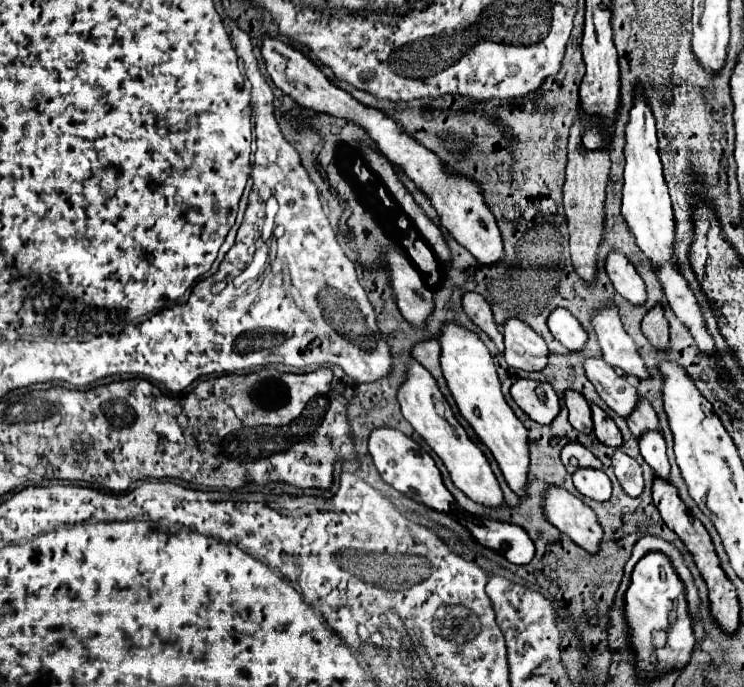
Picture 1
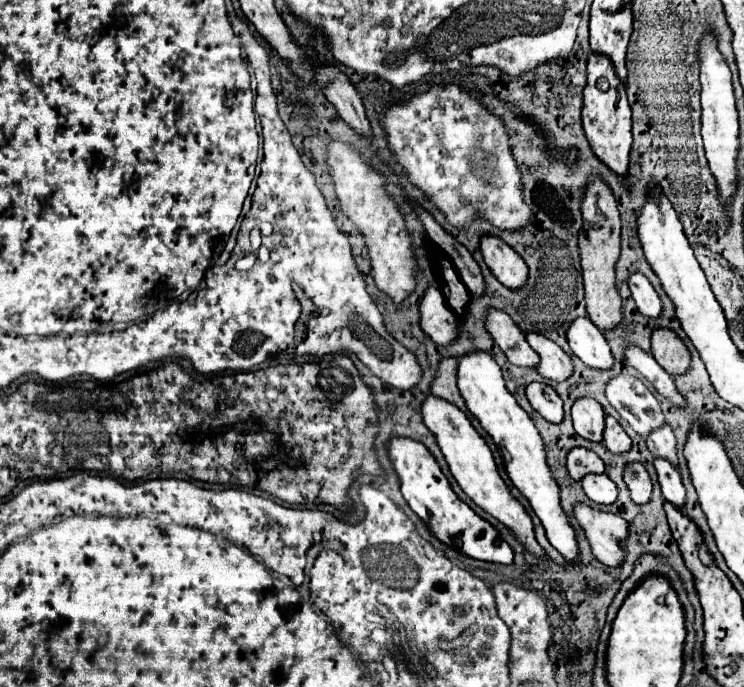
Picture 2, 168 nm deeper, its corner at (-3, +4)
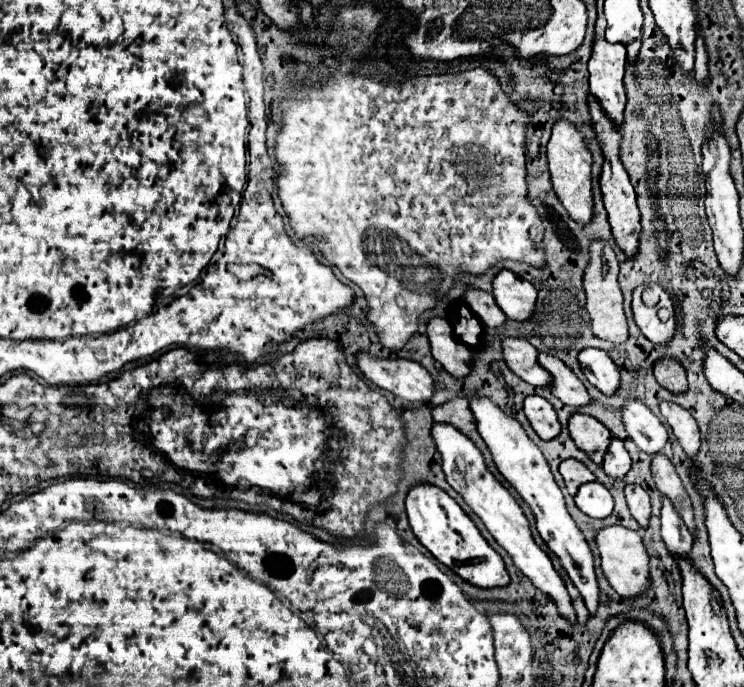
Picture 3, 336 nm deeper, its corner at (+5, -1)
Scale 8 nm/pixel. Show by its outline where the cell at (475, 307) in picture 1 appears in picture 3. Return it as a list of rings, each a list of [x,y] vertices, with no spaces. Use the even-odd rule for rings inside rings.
[[[504,338],[502,340],[502,354],[504,354],[506,366],[516,376],[526,380],[528,384],[544,386],[544,388],[550,384],[548,372],[538,364],[538,350],[532,344],[528,344],[528,340]]]

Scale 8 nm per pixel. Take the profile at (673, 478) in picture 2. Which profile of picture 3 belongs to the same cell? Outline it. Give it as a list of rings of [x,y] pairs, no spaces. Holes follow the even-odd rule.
[[[666,496],[662,498],[660,520],[662,520],[662,538],[668,546],[668,550],[678,556],[688,556],[688,552],[692,548],[692,534],[686,528],[680,514],[676,512],[674,504]]]

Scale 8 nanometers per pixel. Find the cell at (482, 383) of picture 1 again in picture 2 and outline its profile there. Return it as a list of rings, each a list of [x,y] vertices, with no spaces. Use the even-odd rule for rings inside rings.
[[[476,351],[458,359],[458,389],[466,401],[468,411],[480,421],[482,429],[494,439],[500,455],[504,457],[508,477],[512,479],[514,487],[530,501],[534,513],[540,517],[546,529],[548,541],[564,555],[568,563],[576,565],[580,561],[576,531],[570,525],[570,519],[560,505],[560,487],[548,467],[542,437],[536,431],[530,415],[516,403],[510,391],[506,391],[502,371],[490,353]]]

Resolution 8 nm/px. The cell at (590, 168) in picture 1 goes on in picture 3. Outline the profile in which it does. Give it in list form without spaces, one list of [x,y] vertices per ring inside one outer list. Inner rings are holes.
[[[592,240],[590,242],[590,262],[584,268],[584,292],[586,292],[586,310],[590,316],[590,328],[592,332],[608,340],[612,344],[620,344],[628,338],[628,326],[626,326],[626,316],[622,310],[622,292],[618,288],[618,260],[616,252],[610,242],[606,240]]]

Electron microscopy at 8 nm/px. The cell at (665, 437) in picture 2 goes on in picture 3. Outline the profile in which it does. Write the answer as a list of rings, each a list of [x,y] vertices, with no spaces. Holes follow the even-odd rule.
[[[664,454],[652,456],[652,478],[654,478],[658,490],[672,500],[674,508],[680,512],[682,520],[686,522],[686,526],[694,534],[694,512],[692,512],[690,498],[680,482],[676,470],[674,470],[674,464]]]

